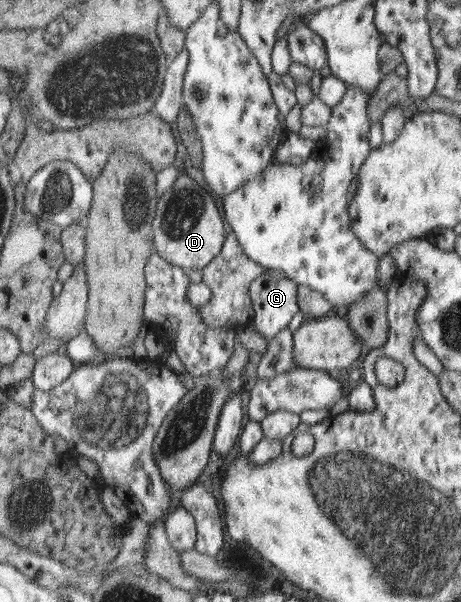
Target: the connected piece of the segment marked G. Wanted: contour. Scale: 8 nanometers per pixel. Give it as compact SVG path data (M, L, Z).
M261 273L252 282L251 298L254 317L251 323L259 335L266 340L275 337L284 327L288 327L293 315L300 310L297 301L298 283L286 277L275 277Z

